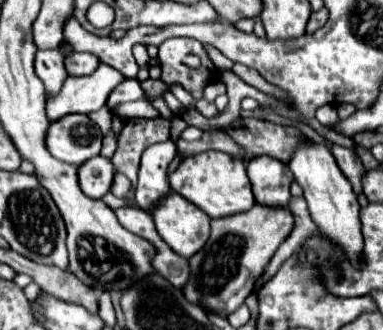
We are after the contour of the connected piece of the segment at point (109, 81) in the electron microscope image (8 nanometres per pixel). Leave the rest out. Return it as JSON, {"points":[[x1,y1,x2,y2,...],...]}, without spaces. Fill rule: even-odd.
{"points":[[101,65,87,77,67,77,57,95,47,97,47,117,57,121,71,113,93,113,107,103,115,85,125,77,109,65]]}

